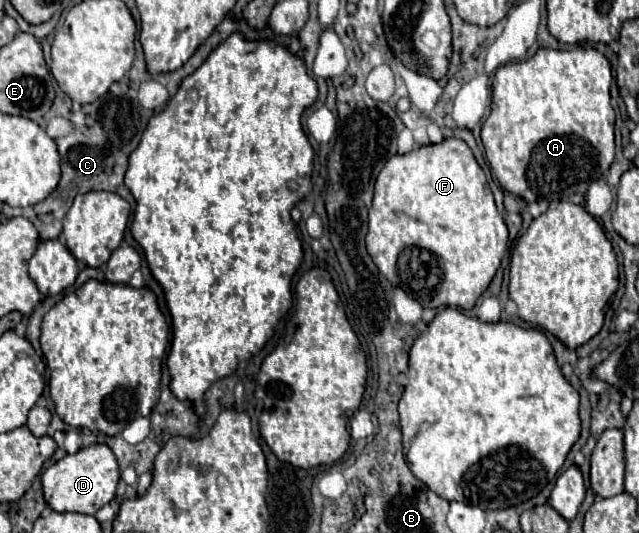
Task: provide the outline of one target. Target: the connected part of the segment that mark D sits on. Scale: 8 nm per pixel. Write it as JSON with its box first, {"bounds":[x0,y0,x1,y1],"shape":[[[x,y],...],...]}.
{"bounds":[41,443,119,515],"shape":[[[103,443],[81,447],[75,455],[65,455],[57,463],[49,465],[41,475],[41,483],[45,501],[49,503],[51,509],[59,513],[73,511],[73,513],[95,515],[105,503],[109,503],[115,497],[119,483],[117,459],[113,451]]]}

